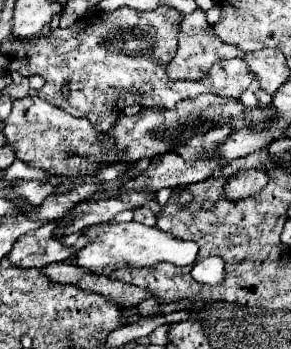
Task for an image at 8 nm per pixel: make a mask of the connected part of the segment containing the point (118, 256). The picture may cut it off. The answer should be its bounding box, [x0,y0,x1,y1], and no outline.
[71,222,197,274]

